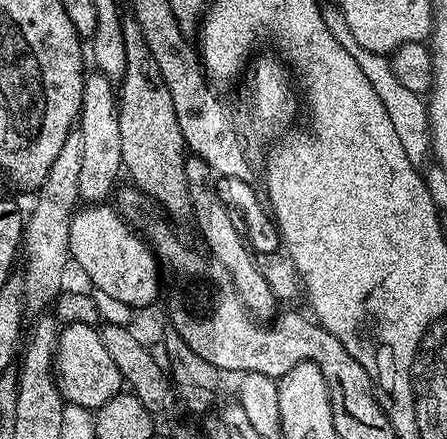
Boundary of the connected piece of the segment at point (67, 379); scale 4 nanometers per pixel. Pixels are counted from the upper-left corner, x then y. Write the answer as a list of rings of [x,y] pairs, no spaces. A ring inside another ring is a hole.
[[[70,323],[59,330],[56,339],[54,376],[60,395],[69,405],[101,409],[106,402],[122,391],[122,378],[117,364],[110,359],[96,325]]]

